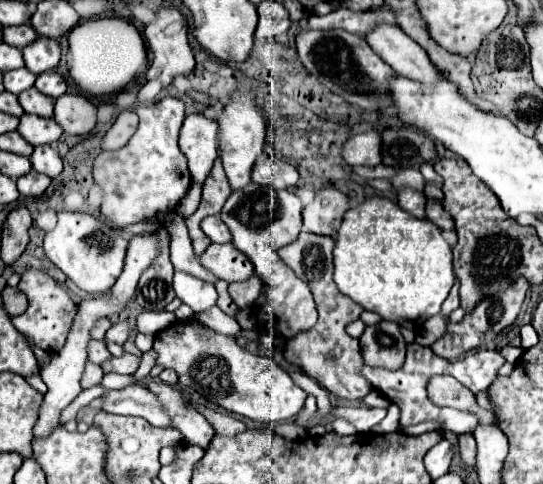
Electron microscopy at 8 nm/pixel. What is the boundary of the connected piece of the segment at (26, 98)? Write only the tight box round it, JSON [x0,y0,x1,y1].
[18,88,54,118]

